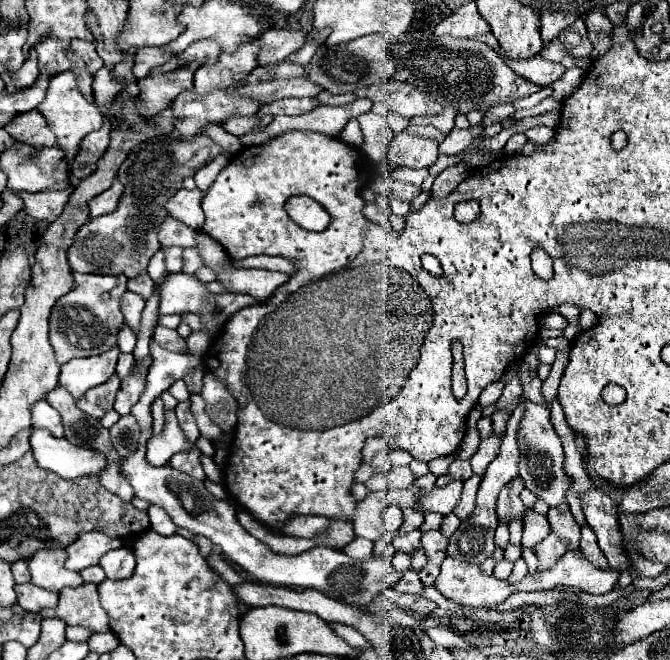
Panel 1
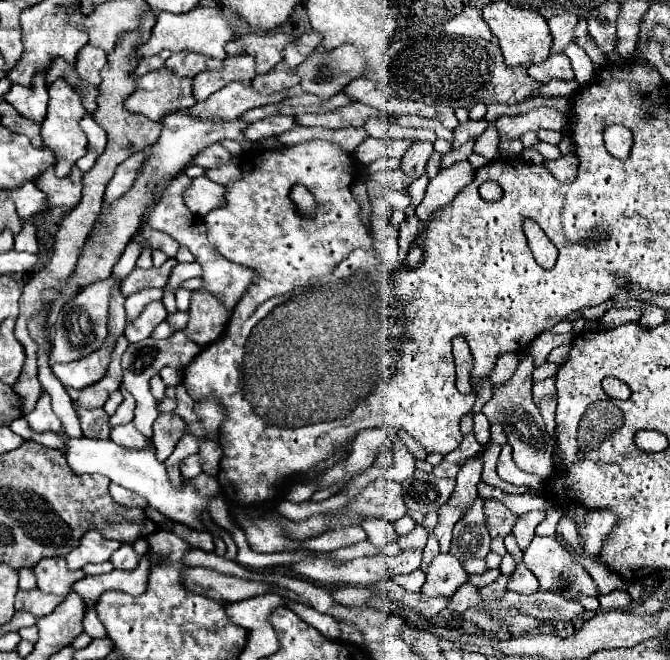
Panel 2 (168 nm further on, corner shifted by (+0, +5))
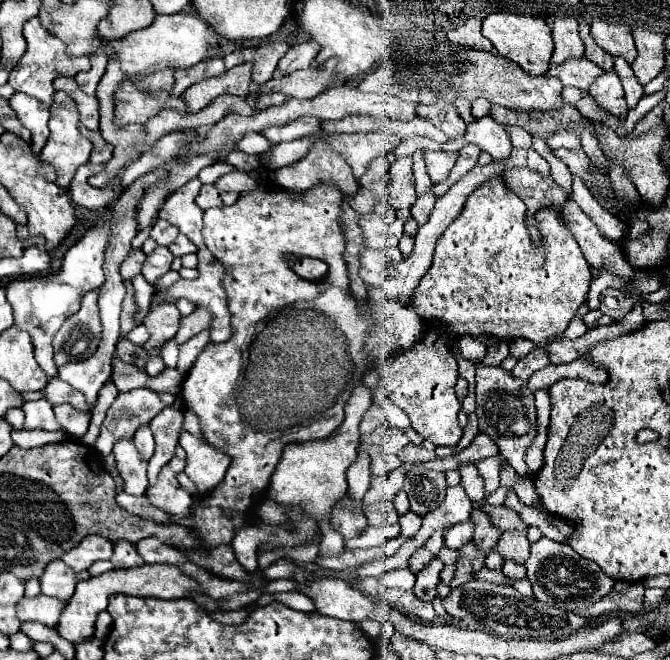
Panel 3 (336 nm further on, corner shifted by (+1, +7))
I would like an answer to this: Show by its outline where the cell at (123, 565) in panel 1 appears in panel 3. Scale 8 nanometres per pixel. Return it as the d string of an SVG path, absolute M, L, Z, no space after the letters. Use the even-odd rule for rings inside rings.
M116 541L114 543L114 555L110 559L114 563L114 567L118 569L128 569L128 567L140 567L144 563L144 559L140 557L140 553L136 551L136 547L128 541Z

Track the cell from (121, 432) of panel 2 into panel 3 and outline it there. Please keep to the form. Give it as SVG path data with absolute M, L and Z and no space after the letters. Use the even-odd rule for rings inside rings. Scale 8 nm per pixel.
M120 439L114 445L114 459L116 459L118 471L124 477L124 491L130 495L144 495L148 487L148 479L146 479L148 461L142 459L138 449L134 449L134 441Z

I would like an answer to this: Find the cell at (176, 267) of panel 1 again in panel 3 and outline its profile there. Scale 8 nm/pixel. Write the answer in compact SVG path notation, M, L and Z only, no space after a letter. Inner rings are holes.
M158 219L150 231L150 237L158 243L158 245L164 245L168 247L176 237L178 237L178 229L174 225L170 225L168 221L162 221Z

